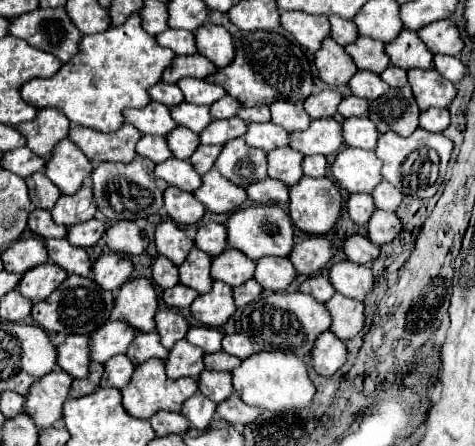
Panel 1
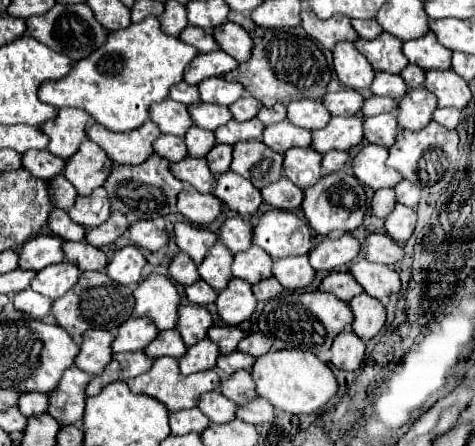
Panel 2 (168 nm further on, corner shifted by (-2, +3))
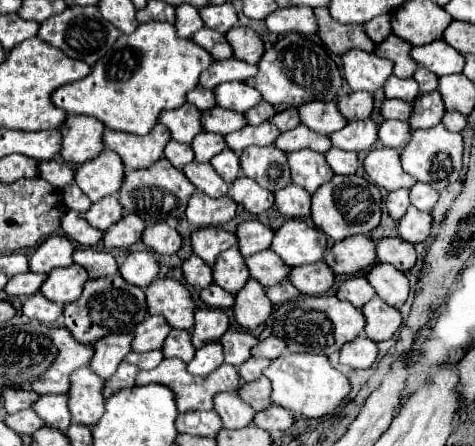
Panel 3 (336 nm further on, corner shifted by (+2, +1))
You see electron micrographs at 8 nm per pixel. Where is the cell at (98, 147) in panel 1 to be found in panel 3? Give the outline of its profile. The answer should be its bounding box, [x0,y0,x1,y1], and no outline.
[103,123,169,169]

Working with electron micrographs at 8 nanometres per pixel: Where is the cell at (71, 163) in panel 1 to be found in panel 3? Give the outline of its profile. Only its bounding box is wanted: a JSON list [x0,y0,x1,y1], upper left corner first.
[75,149,123,201]

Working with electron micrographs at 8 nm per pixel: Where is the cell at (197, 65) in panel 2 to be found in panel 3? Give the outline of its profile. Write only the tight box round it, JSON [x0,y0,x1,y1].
[199,57,257,89]

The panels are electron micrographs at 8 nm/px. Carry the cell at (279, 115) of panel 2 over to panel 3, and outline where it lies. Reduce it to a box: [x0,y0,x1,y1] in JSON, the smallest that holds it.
[271,107,301,131]

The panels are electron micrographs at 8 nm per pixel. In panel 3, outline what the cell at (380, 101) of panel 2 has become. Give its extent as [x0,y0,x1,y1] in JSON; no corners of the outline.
[381,99,411,121]

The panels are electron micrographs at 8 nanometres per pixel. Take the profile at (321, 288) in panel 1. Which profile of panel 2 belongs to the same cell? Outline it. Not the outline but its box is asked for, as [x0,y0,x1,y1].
[319,271,363,301]

